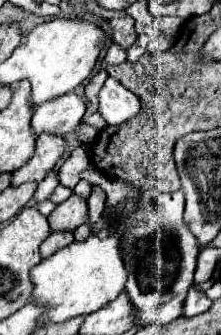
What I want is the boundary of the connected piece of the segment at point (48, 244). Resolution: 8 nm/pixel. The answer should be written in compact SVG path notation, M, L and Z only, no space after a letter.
M50 233L50 237L40 245L40 253L42 253L42 257L50 257L56 249L60 249L72 241L74 241L72 233Z

